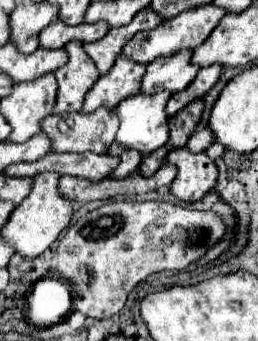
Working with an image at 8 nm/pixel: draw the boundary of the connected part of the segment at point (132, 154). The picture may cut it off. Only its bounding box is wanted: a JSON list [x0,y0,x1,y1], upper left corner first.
[109,141,143,179]

